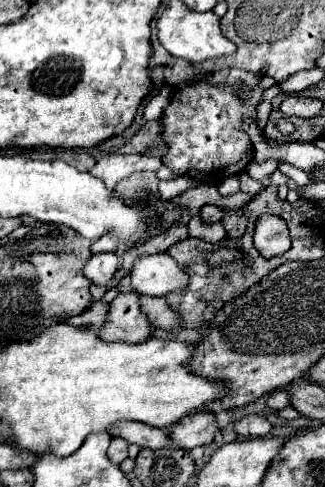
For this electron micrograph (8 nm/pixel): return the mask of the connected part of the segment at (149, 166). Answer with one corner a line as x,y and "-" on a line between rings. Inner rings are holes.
107,154
103,156
91,170
91,174
95,178
105,180
109,190
115,190
115,184
123,178
127,178
129,174
137,172
137,170
153,170
157,172
161,168
161,160
153,158
153,156
141,156
141,154
131,154
131,156
123,156
123,154

